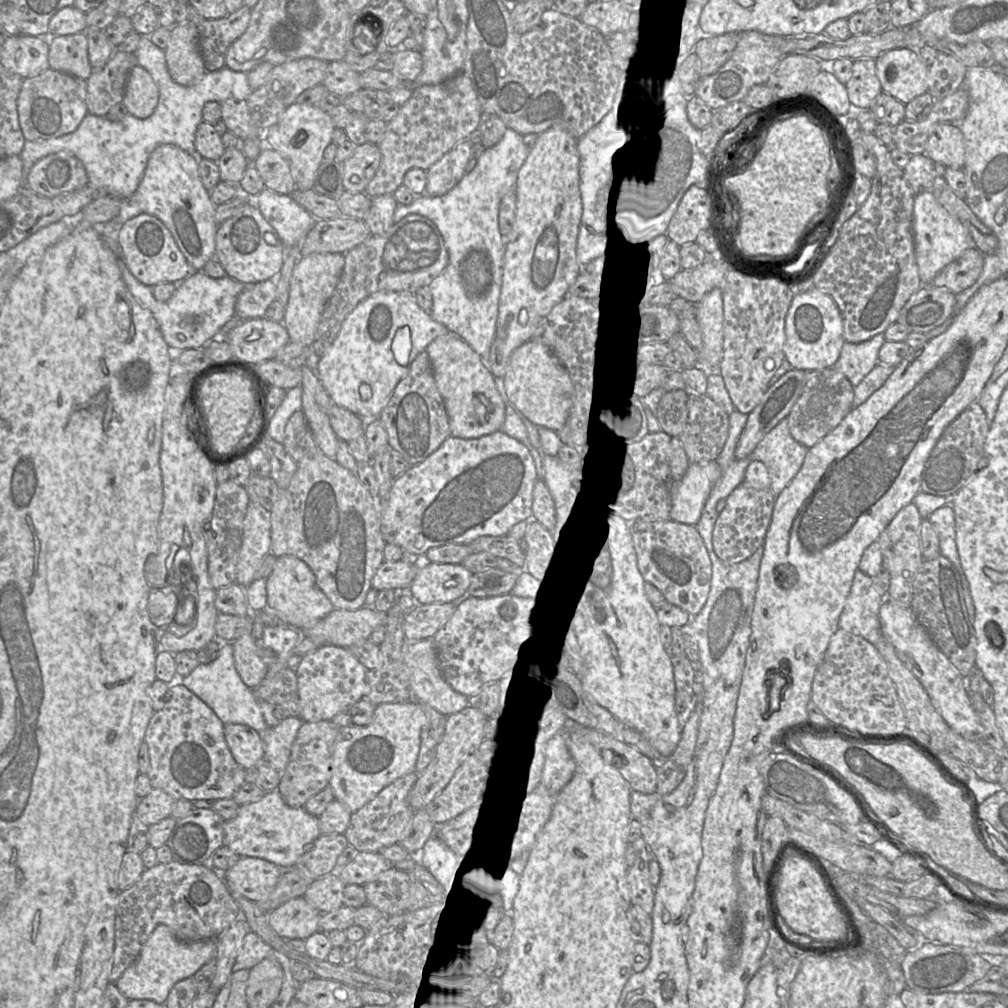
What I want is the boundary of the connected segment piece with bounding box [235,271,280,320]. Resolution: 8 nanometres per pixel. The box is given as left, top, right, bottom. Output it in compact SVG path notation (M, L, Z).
M280 271L268 280L247 284L237 297L235 314L241 320L264 317L267 308L275 299L279 280Z

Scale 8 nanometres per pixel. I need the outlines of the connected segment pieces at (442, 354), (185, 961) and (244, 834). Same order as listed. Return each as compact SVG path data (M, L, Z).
M450 331L433 340L425 351L445 404L451 436L474 439L500 430L505 421L507 402L482 357L459 335Z
M159 924L143 944L136 960L115 982L118 990L129 1000L148 999L164 1004L171 988L180 980L193 976L216 955L215 939L196 942L181 941L164 924Z
M278 790L265 793L255 802L239 806L232 820L224 823L223 846L242 857L257 857L280 868L294 868L300 856L306 853L321 836L319 818L309 814L304 807L289 807Z

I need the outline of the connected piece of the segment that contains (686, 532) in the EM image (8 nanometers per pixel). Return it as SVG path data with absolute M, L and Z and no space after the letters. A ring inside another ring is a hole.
M626 520L637 566L645 582L654 585L665 600L696 616L710 591L712 564L695 525L666 520Z

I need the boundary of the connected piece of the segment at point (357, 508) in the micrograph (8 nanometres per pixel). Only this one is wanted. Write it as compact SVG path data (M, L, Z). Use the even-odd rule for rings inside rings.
M318 451L298 463L288 487L280 489L270 511L271 549L277 558L292 555L304 561L334 609L364 606L372 579L384 562L386 541L373 497L357 478L334 458Z

